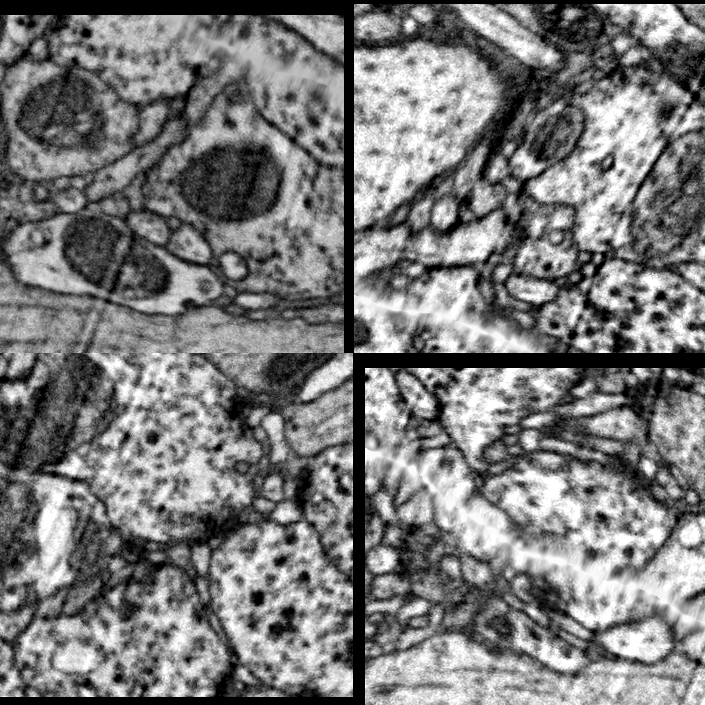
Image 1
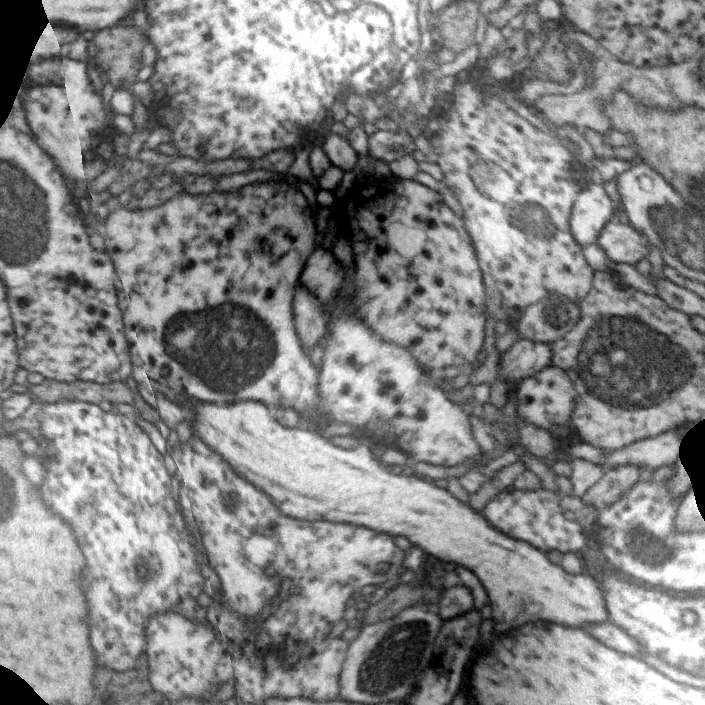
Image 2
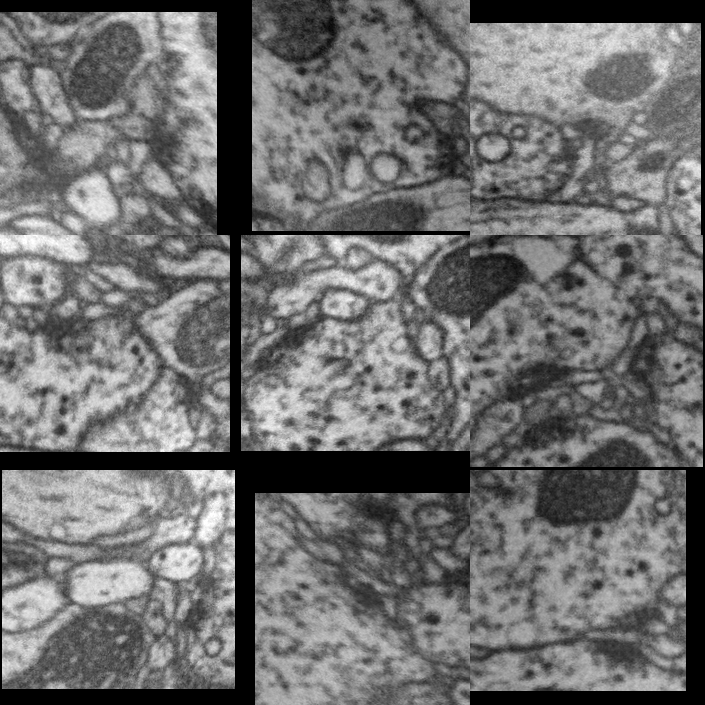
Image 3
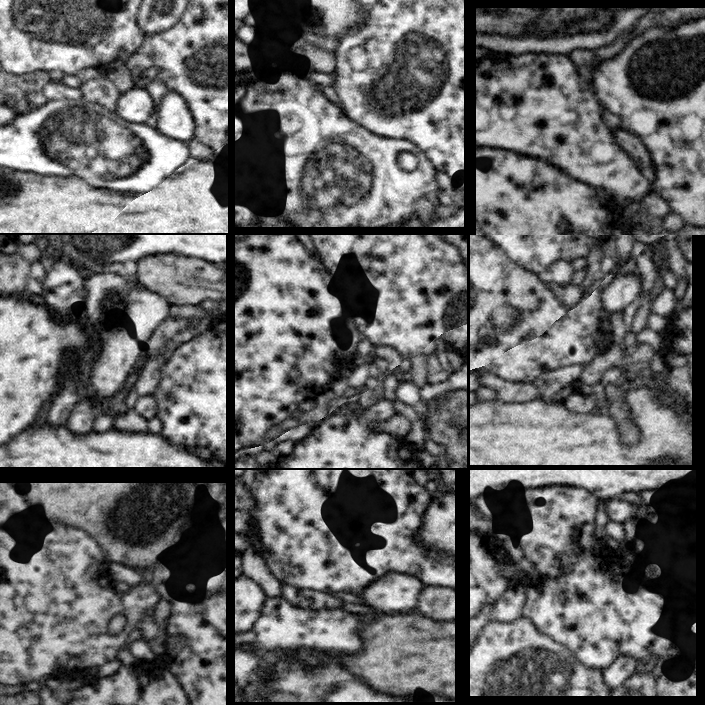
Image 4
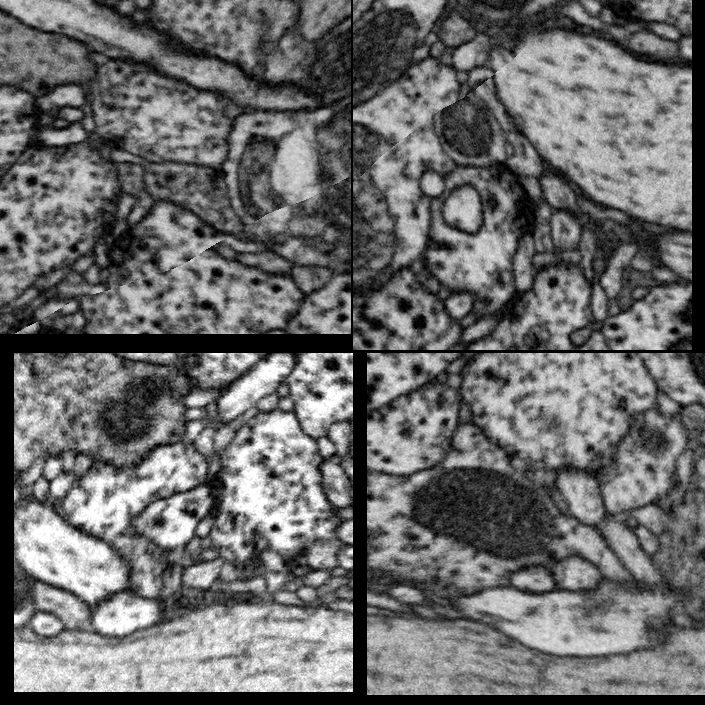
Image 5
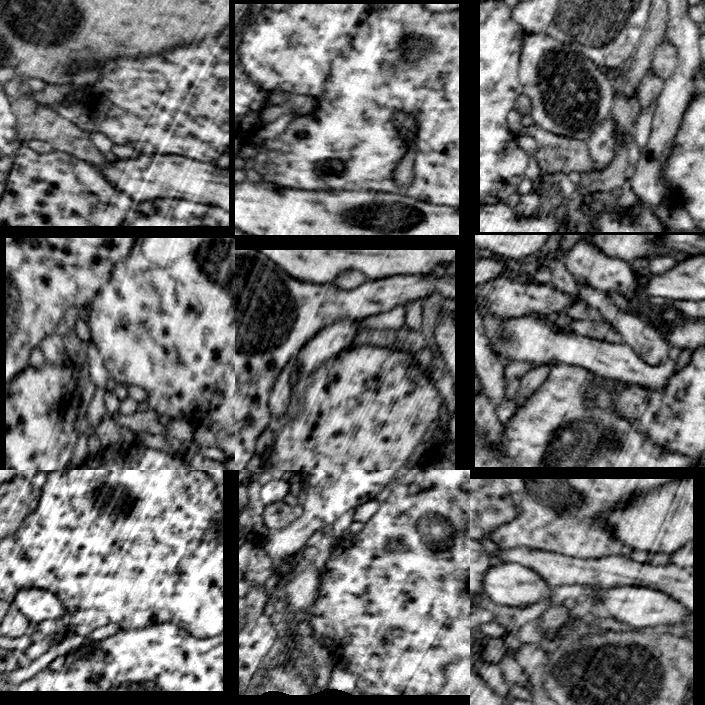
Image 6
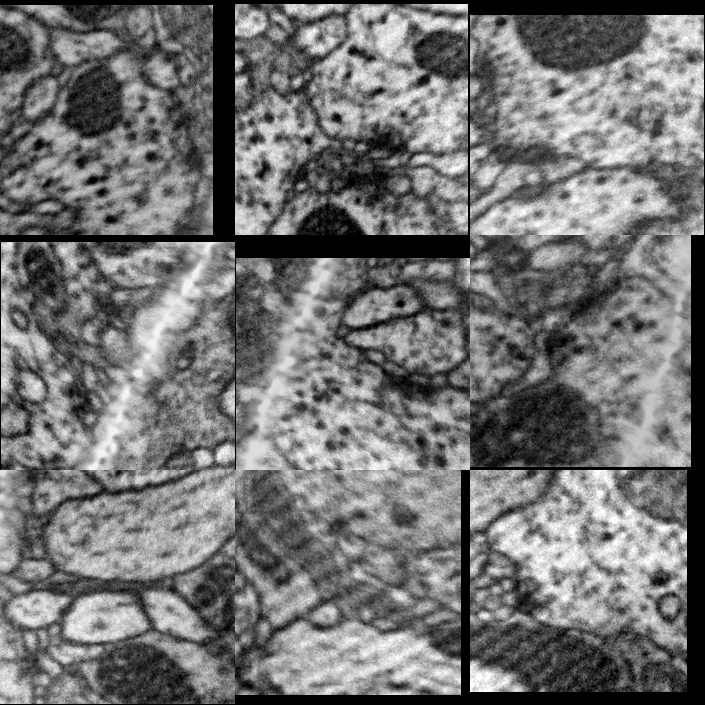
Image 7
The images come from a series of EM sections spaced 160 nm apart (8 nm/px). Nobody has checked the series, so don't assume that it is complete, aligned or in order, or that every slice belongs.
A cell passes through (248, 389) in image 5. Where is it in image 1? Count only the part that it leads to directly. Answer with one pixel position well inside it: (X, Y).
(421, 402)

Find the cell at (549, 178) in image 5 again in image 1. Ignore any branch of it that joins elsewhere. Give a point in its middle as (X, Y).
(469, 187)

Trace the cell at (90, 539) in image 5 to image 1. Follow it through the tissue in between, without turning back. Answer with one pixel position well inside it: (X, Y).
(702, 551)

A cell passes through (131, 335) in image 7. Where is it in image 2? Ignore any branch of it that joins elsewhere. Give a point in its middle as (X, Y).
(454, 600)

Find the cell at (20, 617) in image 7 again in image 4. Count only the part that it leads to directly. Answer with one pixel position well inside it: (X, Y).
(135, 105)

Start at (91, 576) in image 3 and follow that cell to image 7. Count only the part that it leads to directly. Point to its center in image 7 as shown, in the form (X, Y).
(105, 618)

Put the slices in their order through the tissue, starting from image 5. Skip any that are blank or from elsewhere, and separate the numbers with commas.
5, 1, 4, 2, 6, 3, 7

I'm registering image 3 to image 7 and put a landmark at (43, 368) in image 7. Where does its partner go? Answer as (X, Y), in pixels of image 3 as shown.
(173, 124)

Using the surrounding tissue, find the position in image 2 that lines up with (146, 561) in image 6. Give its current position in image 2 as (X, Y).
(288, 40)

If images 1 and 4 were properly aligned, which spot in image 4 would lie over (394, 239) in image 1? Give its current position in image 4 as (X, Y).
(24, 459)

